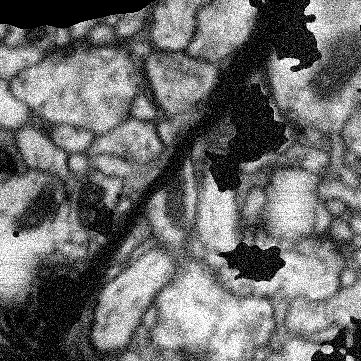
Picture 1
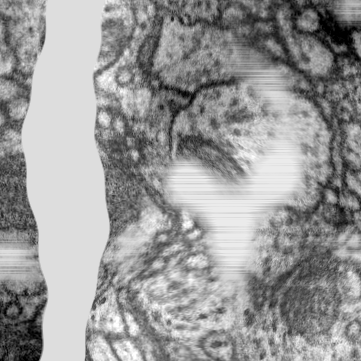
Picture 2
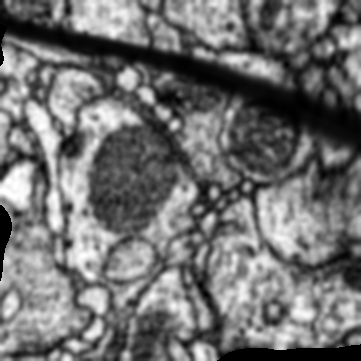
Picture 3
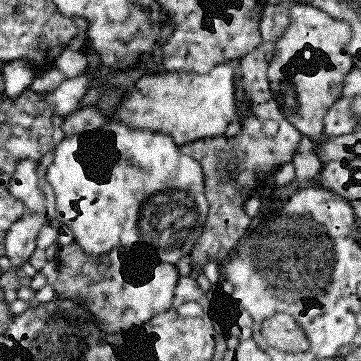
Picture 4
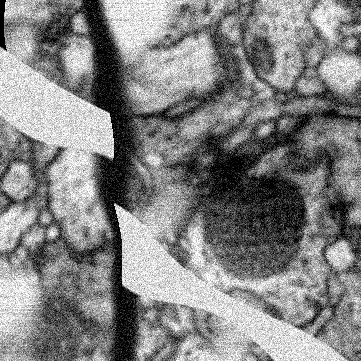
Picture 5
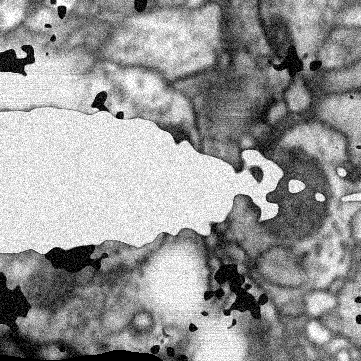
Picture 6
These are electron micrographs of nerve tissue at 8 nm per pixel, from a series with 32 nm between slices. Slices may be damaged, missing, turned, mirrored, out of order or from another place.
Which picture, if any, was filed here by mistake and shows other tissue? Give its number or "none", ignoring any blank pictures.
1

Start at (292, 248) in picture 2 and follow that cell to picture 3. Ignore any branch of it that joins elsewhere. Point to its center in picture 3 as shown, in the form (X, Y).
(304, 227)

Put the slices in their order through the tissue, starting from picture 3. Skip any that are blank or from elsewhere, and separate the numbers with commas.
3, 6, 4, 2, 5

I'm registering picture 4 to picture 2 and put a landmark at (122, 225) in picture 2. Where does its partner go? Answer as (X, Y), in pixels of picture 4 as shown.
(263, 277)

